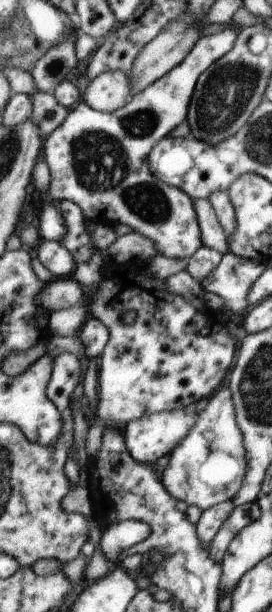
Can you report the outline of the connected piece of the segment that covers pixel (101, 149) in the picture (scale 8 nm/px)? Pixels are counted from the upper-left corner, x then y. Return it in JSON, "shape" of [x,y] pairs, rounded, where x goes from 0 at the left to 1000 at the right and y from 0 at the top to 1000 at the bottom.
{"shape":[[[820,47],[790,57],[765,60],[739,60],[735,67],[717,74],[717,78],[702,83],[699,90],[654,108],[654,111],[636,113],[614,124],[585,129],[551,144],[533,145],[526,150],[511,150],[496,158],[482,162],[449,178],[423,183],[371,183],[360,180],[342,180],[309,163],[276,178],[265,178],[250,186],[246,196],[217,208],[162,234],[162,257],[169,266],[184,275],[184,306],[176,310],[176,322],[188,327],[224,330],[232,327],[250,327],[254,330],[276,332],[294,345],[309,350],[320,361],[338,361],[346,364],[386,364],[393,368],[423,366],[460,366],[489,374],[489,379],[511,381],[518,386],[540,387],[577,407],[588,418],[607,422],[651,423],[651,425],[688,425],[713,420],[713,415],[728,412],[735,405],[746,404],[743,397],[743,376],[735,374],[728,364],[728,348],[713,342],[713,328],[676,310],[654,309],[651,306],[618,302],[610,297],[592,297],[577,289],[555,284],[551,273],[544,270],[544,255],[555,247],[581,237],[610,222],[621,222],[647,209],[658,209],[665,201],[691,196],[699,185],[699,173],[713,160],[717,145],[728,142],[732,129],[743,126],[746,119],[761,118],[787,105],[801,103],[835,87],[846,87],[864,78],[864,70],[879,62],[879,51],[860,47]]]}

